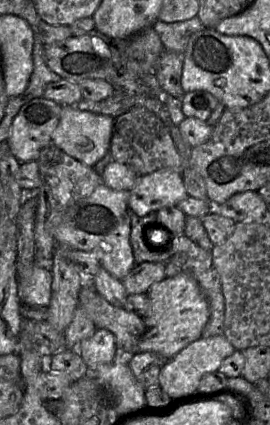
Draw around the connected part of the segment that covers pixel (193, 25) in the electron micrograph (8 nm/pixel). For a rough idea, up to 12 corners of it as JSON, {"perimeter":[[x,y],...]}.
{"perimeter":[[200,18],[153,24],[166,50],[184,53],[205,26]]}

